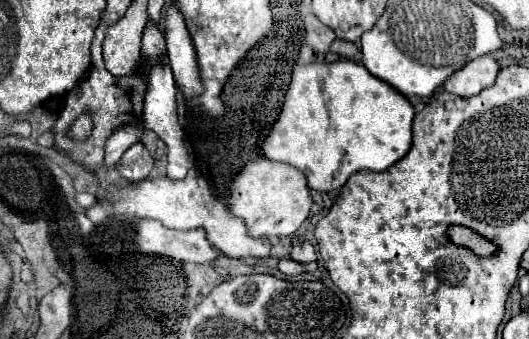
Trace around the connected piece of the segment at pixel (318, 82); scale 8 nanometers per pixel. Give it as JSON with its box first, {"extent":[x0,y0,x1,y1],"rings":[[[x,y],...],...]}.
{"extent":[263,60,415,192],"rings":[[[337,60],[331,64],[307,64],[293,66],[291,84],[281,108],[281,114],[263,142],[263,156],[277,162],[287,162],[299,168],[307,180],[309,188],[329,192],[341,188],[353,172],[371,170],[383,172],[395,162],[399,162],[411,148],[413,138],[413,118],[415,110],[411,102],[383,80],[375,80],[361,64],[351,60]]]}

